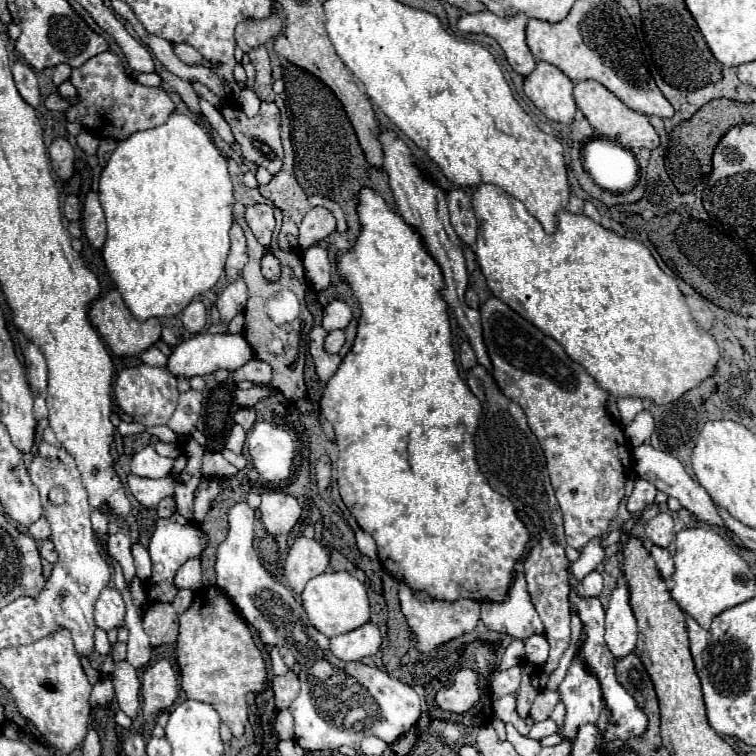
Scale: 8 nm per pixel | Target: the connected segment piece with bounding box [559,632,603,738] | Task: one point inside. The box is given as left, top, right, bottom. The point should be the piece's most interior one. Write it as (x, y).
(580, 691)

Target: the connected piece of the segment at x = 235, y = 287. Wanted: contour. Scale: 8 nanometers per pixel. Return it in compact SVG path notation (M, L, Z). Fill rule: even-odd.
M243 276L237 278L237 282L229 282L229 286L223 290L223 294L217 298L217 308L221 314L221 322L219 324L211 324L209 332L225 332L231 318L239 312L245 310L247 304L247 286L243 282Z

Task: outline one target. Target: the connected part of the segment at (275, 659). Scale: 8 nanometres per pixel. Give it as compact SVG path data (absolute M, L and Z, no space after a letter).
M273 648L271 652L269 652L269 656L271 656L271 668L273 668L273 674L285 674L289 668L285 666L285 662L281 660L281 656L279 656L279 648Z

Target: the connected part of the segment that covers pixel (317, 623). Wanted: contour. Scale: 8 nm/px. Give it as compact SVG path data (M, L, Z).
M323 572L311 578L301 592L301 604L309 616L309 622L325 636L337 636L351 632L369 622L369 600L365 586L349 572Z

